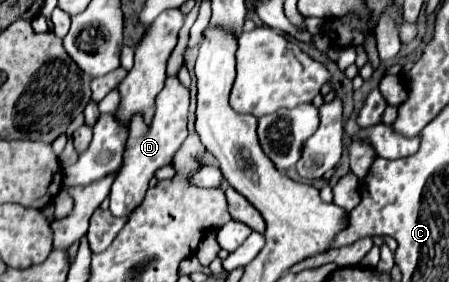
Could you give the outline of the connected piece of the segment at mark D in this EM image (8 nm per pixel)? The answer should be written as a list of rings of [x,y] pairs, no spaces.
[[[167,76],[163,90],[155,98],[155,114],[151,124],[141,118],[141,114],[135,114],[131,118],[131,132],[127,140],[125,160],[119,168],[115,182],[111,186],[111,214],[113,216],[127,216],[131,214],[145,198],[149,180],[153,178],[155,170],[169,164],[181,142],[187,138],[187,110],[189,110],[189,90],[181,84],[177,76]]]

